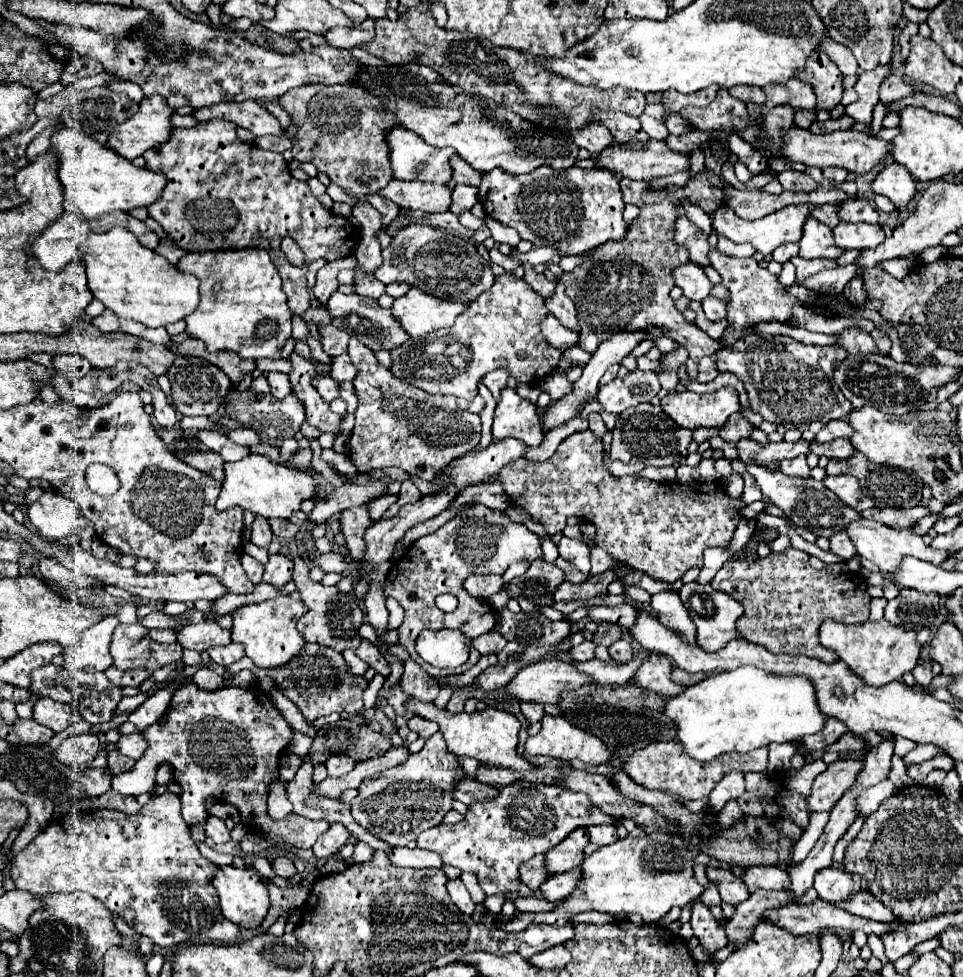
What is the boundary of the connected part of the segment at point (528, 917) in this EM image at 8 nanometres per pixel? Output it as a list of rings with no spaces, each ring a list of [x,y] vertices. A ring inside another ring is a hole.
[[[636,828],[634,832],[630,832],[626,836],[626,840],[618,840],[616,844],[610,846],[602,846],[598,848],[594,854],[586,856],[580,870],[580,882],[576,884],[574,892],[570,896],[566,896],[562,900],[560,906],[556,906],[550,912],[524,912],[524,914],[516,914],[508,924],[504,922],[502,928],[506,932],[520,932],[524,928],[528,928],[530,924],[554,924],[554,926],[564,926],[568,924],[568,920],[580,912],[590,912],[590,910],[598,910],[598,912],[610,912],[610,914],[640,914],[644,918],[644,922],[656,922],[660,920],[672,906],[686,906],[688,902],[696,900],[702,894],[700,884],[694,878],[692,872],[692,858],[696,856],[696,852],[688,850],[678,836],[672,836],[668,832],[652,832],[646,834],[644,830]]]

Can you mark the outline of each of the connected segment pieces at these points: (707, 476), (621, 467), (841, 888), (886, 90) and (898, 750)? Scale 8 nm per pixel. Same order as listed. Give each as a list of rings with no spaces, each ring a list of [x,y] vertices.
[[[702,460],[698,464],[698,470],[700,470],[700,476],[704,482],[714,482],[714,460]]]
[[[605,452],[604,464],[609,472],[615,477],[634,475],[645,468],[643,462],[638,462],[638,464],[624,464],[619,460],[612,460],[608,452]]]
[[[836,866],[824,868],[814,876],[814,888],[818,896],[832,904],[846,900],[852,894],[852,886],[852,876]]]
[[[892,72],[884,78],[884,84],[880,84],[880,100],[884,104],[888,104],[892,100],[898,100],[898,98],[904,98],[912,92],[914,90],[898,74],[892,74]]]
[[[900,736],[895,737],[894,754],[904,757],[907,753],[913,750],[916,744],[911,740],[905,739]]]

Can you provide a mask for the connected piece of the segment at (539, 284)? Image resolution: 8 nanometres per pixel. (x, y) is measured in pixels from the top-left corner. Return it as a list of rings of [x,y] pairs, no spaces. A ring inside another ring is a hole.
[[[524,264],[524,270],[526,270],[526,276],[524,276],[524,278],[528,280],[528,284],[530,284],[538,294],[550,296],[550,294],[554,292],[554,284],[550,284],[544,274],[538,274],[532,264]]]

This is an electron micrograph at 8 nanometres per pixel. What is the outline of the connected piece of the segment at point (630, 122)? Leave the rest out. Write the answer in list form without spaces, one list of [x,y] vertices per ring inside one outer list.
[[[600,112],[600,122],[612,132],[616,142],[640,140],[646,142],[648,134],[642,130],[640,120],[632,116],[624,116],[624,112]]]

